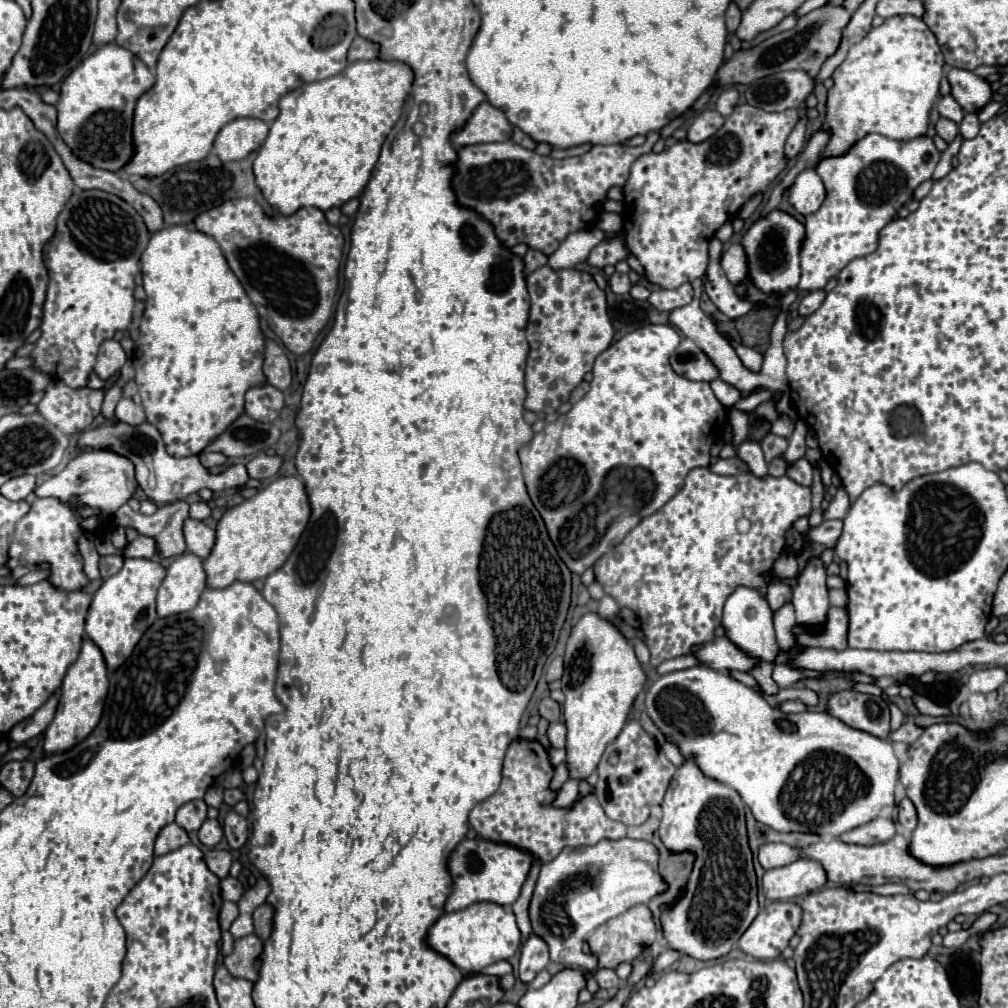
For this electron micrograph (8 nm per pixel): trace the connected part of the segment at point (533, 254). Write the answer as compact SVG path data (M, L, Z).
M527 251L527 255L523 257L523 263L525 263L525 273L531 273L531 271L535 271L535 269L539 269L539 267L543 267L545 263L547 263L547 257L543 255L543 253L539 253L539 251Z

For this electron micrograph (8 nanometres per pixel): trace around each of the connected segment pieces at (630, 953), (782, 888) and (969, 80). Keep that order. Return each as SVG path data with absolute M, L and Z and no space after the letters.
M639 905L639 907L631 907L631 911L625 911L623 915L609 919L607 923L599 925L587 937L587 943L589 943L591 953L597 955L601 969L617 969L619 963L633 961L633 959L637 959L637 955L643 953L645 947L651 947L655 941L655 935L657 935L657 927L653 921L653 913L649 911L647 905Z
M799 859L791 865L769 869L763 875L763 893L769 901L803 897L811 891L819 891L827 883L825 871L811 859Z
M949 69L951 95L967 113L979 113L991 101L991 87L985 79L963 69Z

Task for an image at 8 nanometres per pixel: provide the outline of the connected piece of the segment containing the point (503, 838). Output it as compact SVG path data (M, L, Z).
M515 739L505 755L503 781L499 789L477 803L469 813L471 827L489 841L509 843L513 847L533 853L539 863L549 863L559 855L563 847L595 845L601 839L621 839L627 827L623 823L611 821L601 809L595 793L589 793L567 807L555 807L555 789L551 789L553 765L549 763L547 751L537 739Z

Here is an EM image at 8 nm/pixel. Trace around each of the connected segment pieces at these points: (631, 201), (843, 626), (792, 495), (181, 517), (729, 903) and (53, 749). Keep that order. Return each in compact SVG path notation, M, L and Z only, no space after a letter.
M747 103L737 105L735 111L725 119L723 127L711 139L703 143L677 141L663 153L649 153L633 163L629 181L623 187L623 231L627 235L629 249L645 269L643 279L647 283L663 289L677 289L683 283L691 283L705 275L709 263L707 243L715 235L715 231L731 215L735 215L753 193L765 191L773 183L773 179L787 167L783 145L797 119L797 109L767 113Z
M829 607L827 619L819 631L811 631L805 625L795 625L793 635L795 643L801 647L823 647L833 651L845 651L847 645L847 625L849 615L843 607Z
M707 467L691 471L683 489L671 497L659 511L643 519L631 529L623 543L613 547L595 563L595 579L603 585L619 605L633 609L641 619L647 645L651 651L651 665L657 667L665 659L689 655L693 645L707 643L715 635L715 627L721 623L721 611L725 599L737 585L767 591L763 573L771 571L773 561L783 553L783 535L795 519L811 513L811 489L803 487L789 477L757 479L751 473L745 475L717 475Z
M175 501L159 507L153 515L143 515L123 505L115 513L115 523L121 527L131 527L139 535L151 537L157 543L157 553L161 557L175 557L187 551L183 537L183 523L189 513L189 503Z
M687 757L681 767L677 767L673 775L673 783L669 785L665 799L663 799L663 817L661 817L661 827L659 835L663 843L671 851L683 851L683 849L693 849L697 853L695 869L687 885L687 893L683 899L671 909L661 913L663 921L663 933L671 949L687 953L695 959L707 961L707 959L717 959L727 955L731 949L737 947L739 935L751 925L755 915L759 913L759 903L757 903L757 877L753 871L753 859L751 851L747 847L747 831L745 831L745 803L741 795L715 779L709 779L701 773L693 757Z
M85 639L77 661L67 669L67 675L59 689L57 713L55 713L53 721L49 723L49 727L45 729L45 743L43 743L45 755L65 753L65 751L73 749L79 741L83 741L97 727L101 713L103 713L108 687L108 671L105 669L103 655L95 643Z

